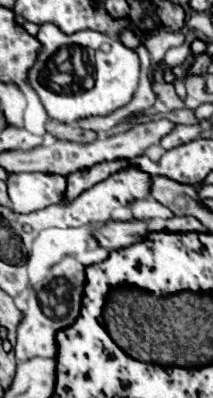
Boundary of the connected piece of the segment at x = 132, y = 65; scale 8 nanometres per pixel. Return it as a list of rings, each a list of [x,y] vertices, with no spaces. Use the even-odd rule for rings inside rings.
[[[42,24],[36,38],[42,42],[42,50],[28,74],[28,82],[54,120],[76,122],[88,116],[102,116],[130,102],[140,78],[140,58],[136,50],[124,46],[118,38],[96,30],[78,30],[74,34],[64,34],[54,24]],[[60,48],[70,50],[70,62],[74,68],[64,84],[58,84],[56,78],[48,78],[48,60],[56,56]]]

